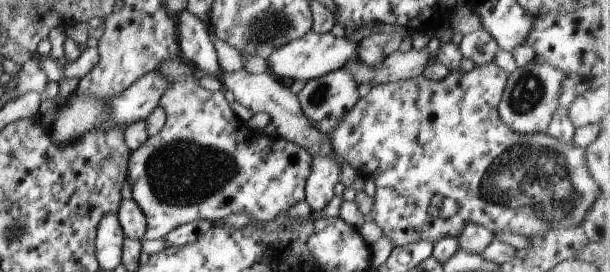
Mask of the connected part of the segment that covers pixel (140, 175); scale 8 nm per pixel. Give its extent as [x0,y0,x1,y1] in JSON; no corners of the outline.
[127,57,313,240]

